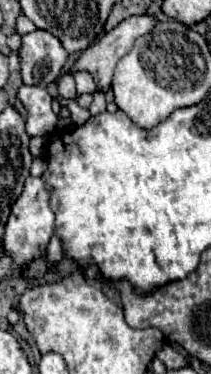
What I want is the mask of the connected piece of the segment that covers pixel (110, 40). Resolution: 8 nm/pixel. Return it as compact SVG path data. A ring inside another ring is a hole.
M130 16L122 20L116 28L106 32L96 44L86 48L74 66L80 66L82 70L90 72L90 76L96 82L96 90L108 92L118 60L124 54L128 54L136 38L150 32L154 24L156 20L152 16Z

